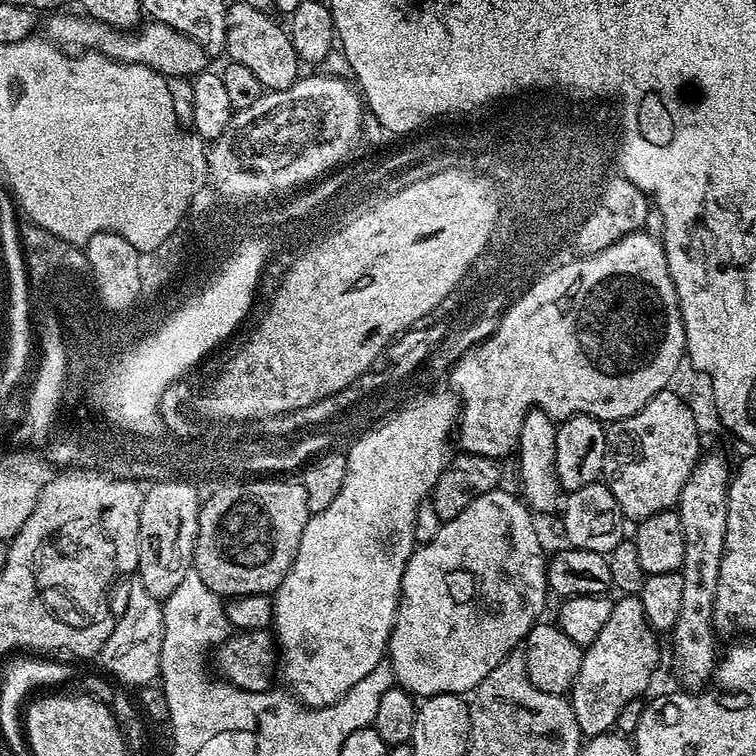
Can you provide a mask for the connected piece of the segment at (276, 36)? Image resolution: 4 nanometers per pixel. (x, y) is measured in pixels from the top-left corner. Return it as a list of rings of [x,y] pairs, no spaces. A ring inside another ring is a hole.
[[[242,2],[229,3],[224,43],[227,59],[246,66],[246,70],[251,70],[260,85],[270,92],[286,90],[302,72],[302,62],[296,56],[285,25],[281,21],[279,24],[275,18],[275,15],[254,10],[254,6],[246,6]]]

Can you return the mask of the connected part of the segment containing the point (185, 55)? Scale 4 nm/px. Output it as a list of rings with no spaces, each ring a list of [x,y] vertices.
[[[56,10],[49,15],[52,17],[48,20],[47,39],[61,50],[95,50],[102,56],[110,56],[114,60],[121,60],[124,64],[145,64],[147,68],[165,78],[169,76],[194,78],[209,67],[210,57],[204,48],[198,46],[194,38],[170,26],[144,22],[131,30],[125,30],[110,26],[101,20],[94,20],[87,14],[75,16],[70,11]]]

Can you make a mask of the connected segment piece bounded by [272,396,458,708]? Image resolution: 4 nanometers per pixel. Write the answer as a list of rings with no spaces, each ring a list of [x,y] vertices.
[[[440,396],[440,400],[428,400],[428,404],[420,404],[420,408],[412,408],[412,412],[404,412],[404,416],[392,420],[392,424],[381,426],[381,431],[372,432],[368,435],[368,440],[360,440],[360,444],[356,444],[356,452],[349,453],[350,460],[345,468],[346,482],[342,482],[342,490],[338,490],[338,498],[334,498],[334,502],[326,506],[326,510],[309,515],[306,530],[302,530],[302,542],[298,546],[298,554],[286,578],[282,578],[279,588],[276,589],[272,605],[274,636],[282,649],[282,672],[284,668],[284,676],[289,684],[287,687],[294,693],[295,699],[307,704],[309,708],[325,708],[336,704],[346,693],[354,690],[354,686],[358,686],[358,682],[362,682],[362,678],[366,678],[366,674],[370,674],[374,666],[378,666],[385,659],[388,639],[400,605],[402,574],[406,570],[406,562],[411,558],[416,544],[415,514],[418,513],[419,504],[429,499],[432,487],[438,482],[442,470],[450,463],[448,442],[450,442],[451,428],[448,424],[452,424],[452,417],[457,413],[458,409],[454,407],[453,401]]]

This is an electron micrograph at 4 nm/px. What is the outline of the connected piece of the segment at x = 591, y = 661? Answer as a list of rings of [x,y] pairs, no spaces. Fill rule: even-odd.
[[[621,595],[612,605],[606,627],[598,633],[598,638],[594,638],[594,642],[584,649],[582,670],[578,670],[578,678],[570,693],[570,703],[574,718],[578,718],[581,737],[591,738],[613,731],[618,714],[622,714],[622,706],[645,695],[643,692],[647,690],[648,683],[656,672],[656,663],[660,660],[660,644],[656,639],[657,633],[648,623],[639,595]]]

